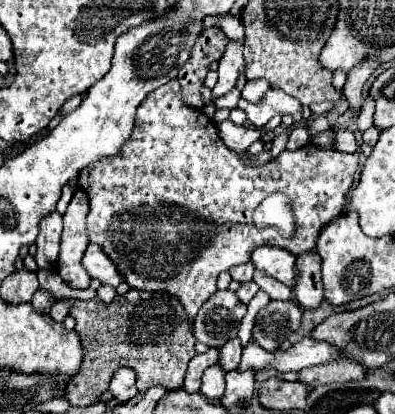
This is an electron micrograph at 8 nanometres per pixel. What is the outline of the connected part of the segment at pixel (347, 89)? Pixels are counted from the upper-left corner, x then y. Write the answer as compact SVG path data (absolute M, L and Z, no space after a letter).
M366 60L366 62L362 62L362 64L358 64L358 66L352 68L352 72L350 72L350 76L348 76L346 84L344 84L342 94L344 94L344 98L346 98L348 104L350 104L350 112L352 112L352 118L354 118L354 120L358 118L358 114L360 114L360 110L362 110L362 106L364 106L362 88L364 88L366 80L370 78L370 74L372 74L376 68L378 68L378 62Z

